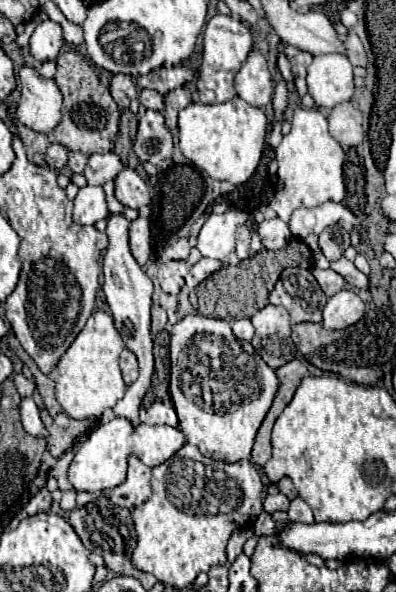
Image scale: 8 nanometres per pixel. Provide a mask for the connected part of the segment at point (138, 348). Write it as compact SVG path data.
M109 213L107 217L107 239L109 239L109 247L107 253L103 257L103 275L105 275L105 283L103 283L103 291L107 297L107 305L111 309L111 315L115 319L115 327L123 337L123 343L127 345L129 351L133 351L139 359L139 377L133 385L127 387L125 395L117 401L117 405L113 407L117 417L125 417L129 419L133 425L139 425L139 405L143 395L147 393L149 385L151 385L151 375L153 375L153 339L149 333L149 325L151 325L151 295L153 295L153 283L151 279L145 275L145 271L137 265L135 257L129 251L129 221L123 215L113 215Z

